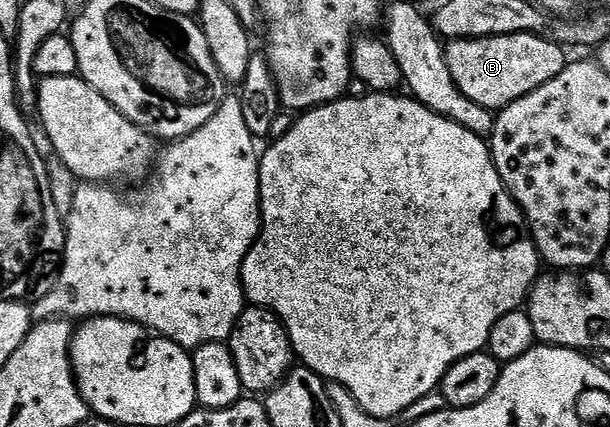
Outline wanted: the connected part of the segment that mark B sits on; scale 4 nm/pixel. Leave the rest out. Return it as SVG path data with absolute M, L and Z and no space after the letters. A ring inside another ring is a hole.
M503 34L493 38L458 38L447 43L444 59L454 84L474 104L499 112L512 102L554 80L566 65L565 47L539 34Z

